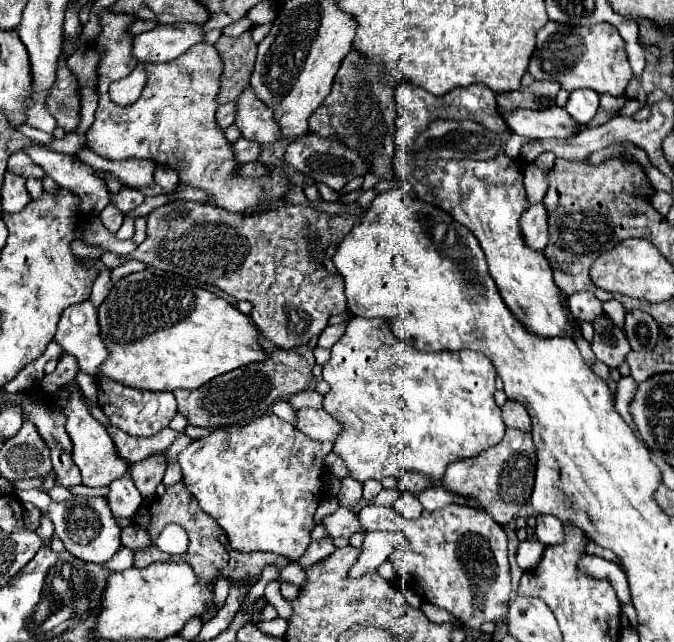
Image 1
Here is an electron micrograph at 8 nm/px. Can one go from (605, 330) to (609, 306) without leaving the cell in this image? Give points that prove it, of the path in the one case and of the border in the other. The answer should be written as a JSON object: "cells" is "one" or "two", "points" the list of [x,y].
{"cells":"two","points":[[603,314],[606,314],[610,318],[610,321],[612,321],[612,323],[616,325],[616,327],[623,328]]}

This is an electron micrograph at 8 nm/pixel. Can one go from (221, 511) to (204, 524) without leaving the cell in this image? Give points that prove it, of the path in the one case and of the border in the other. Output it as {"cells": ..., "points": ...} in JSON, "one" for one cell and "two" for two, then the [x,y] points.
{"cells":"two","points":[[187,488],[196,498],[200,507],[210,517],[214,518],[219,528],[223,529],[230,547],[236,550]]}

